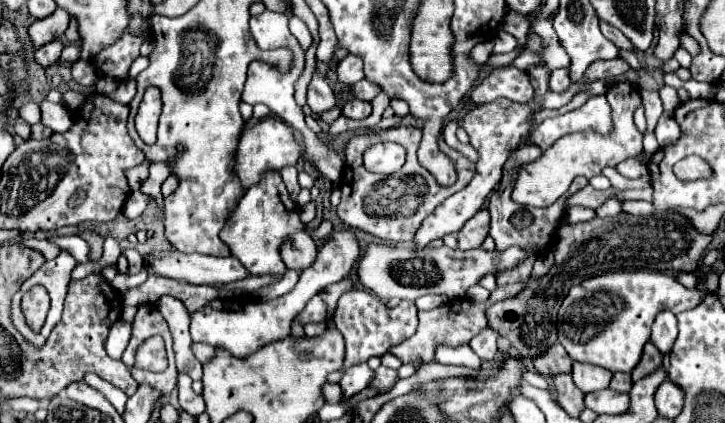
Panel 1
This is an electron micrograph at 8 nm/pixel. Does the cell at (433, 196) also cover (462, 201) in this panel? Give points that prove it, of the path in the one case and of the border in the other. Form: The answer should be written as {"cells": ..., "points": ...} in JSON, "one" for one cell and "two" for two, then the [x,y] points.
{"cells":"two","points":[[423,222],[449,196],[466,188],[474,176]]}

